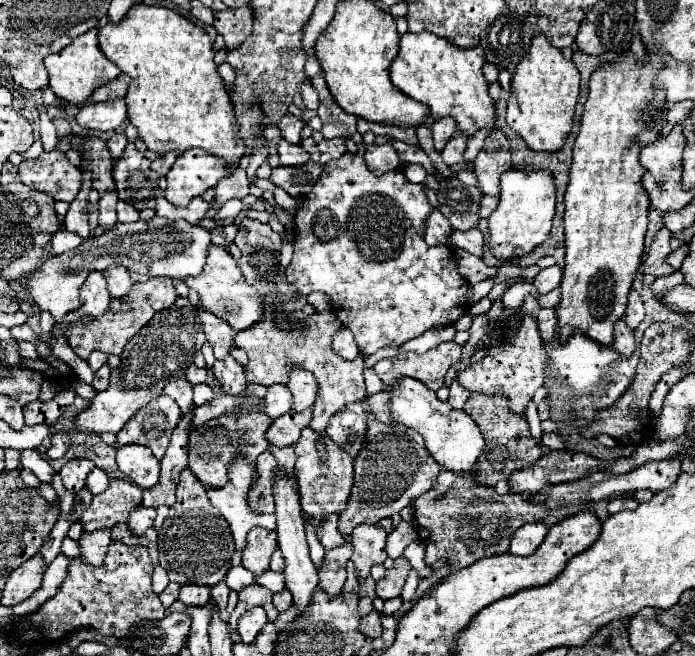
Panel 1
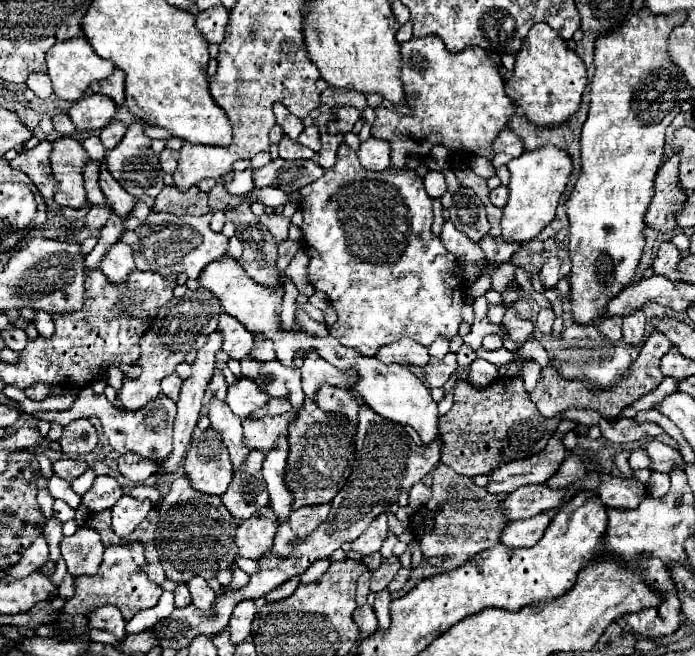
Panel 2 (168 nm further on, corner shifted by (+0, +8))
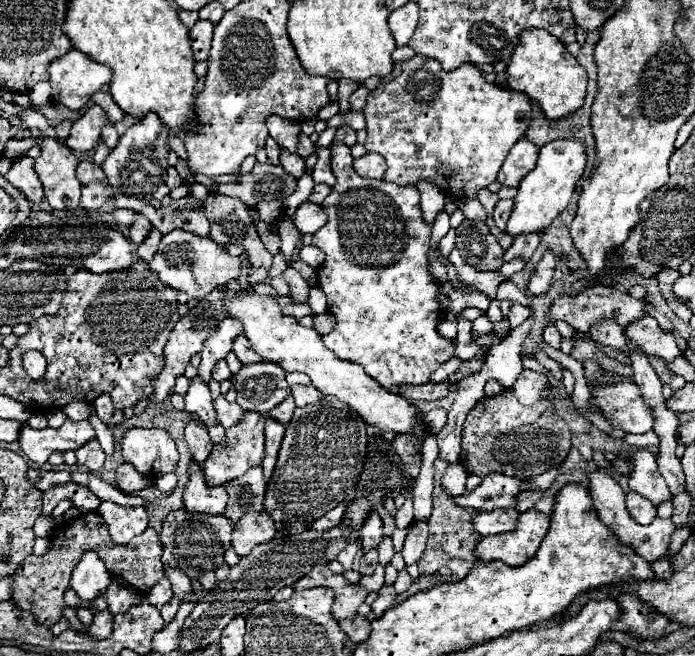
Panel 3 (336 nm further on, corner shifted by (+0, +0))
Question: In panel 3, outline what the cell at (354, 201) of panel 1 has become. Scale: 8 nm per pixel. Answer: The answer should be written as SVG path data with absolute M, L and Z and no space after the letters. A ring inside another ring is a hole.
M332 141L330 151L336 185L332 187L328 199L322 203L322 209L328 215L328 223L314 233L314 245L326 253L326 263L318 269L318 285L326 293L328 309L338 323L328 335L322 337L322 341L340 359L362 365L364 371L386 389L394 391L400 383L428 383L430 375L452 357L454 341L446 341L436 331L438 315L442 311L436 297L438 283L428 271L430 227L422 219L420 193L412 185L400 187L388 181L360 177L352 167L350 149L340 141ZM376 249L380 253L378 257L372 255Z

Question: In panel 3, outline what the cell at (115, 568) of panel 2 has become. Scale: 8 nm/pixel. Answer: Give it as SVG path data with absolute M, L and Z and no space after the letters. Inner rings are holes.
M112 577L112 583L108 587L108 591L102 595L106 601L108 601L108 607L110 607L110 613L124 613L128 611L138 599L140 599L140 593L132 587L128 587L126 583L122 583L122 579L118 577Z

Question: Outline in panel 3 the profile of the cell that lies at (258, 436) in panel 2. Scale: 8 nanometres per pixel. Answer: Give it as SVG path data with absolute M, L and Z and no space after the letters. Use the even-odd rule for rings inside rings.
M244 413L244 419L240 419L240 423L226 429L224 445L214 443L208 459L202 463L204 481L208 483L208 487L226 485L232 479L244 475L250 467L260 465L262 459L264 459L264 417L260 413Z

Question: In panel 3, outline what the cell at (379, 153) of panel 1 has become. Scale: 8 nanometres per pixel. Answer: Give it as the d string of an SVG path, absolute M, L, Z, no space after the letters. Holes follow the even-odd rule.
M366 153L364 157L354 159L354 169L362 177L382 179L386 171L386 163L384 163L384 157L380 157L378 153Z

